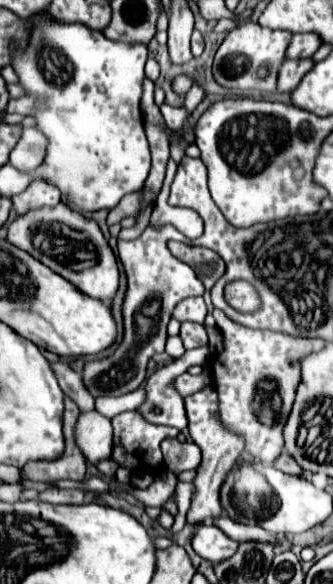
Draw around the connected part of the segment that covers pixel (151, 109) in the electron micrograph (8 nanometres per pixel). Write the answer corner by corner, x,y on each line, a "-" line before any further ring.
145,78
145,82
143,82
143,100
141,100
143,118
145,118
145,122
151,122
151,124
163,124
163,116
161,116
159,108
153,102
153,88
155,88
155,84
149,78

